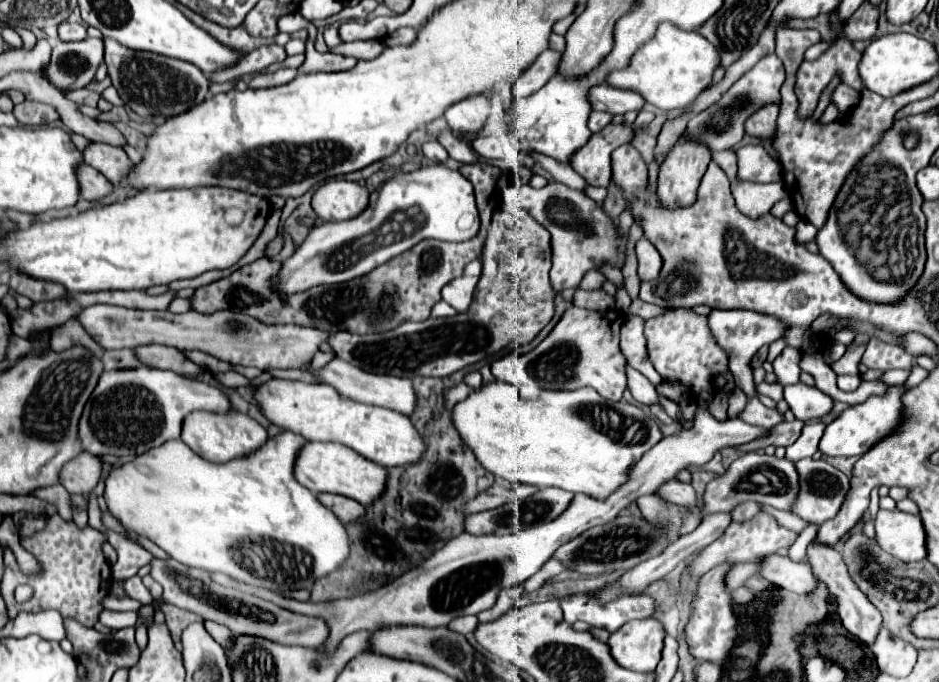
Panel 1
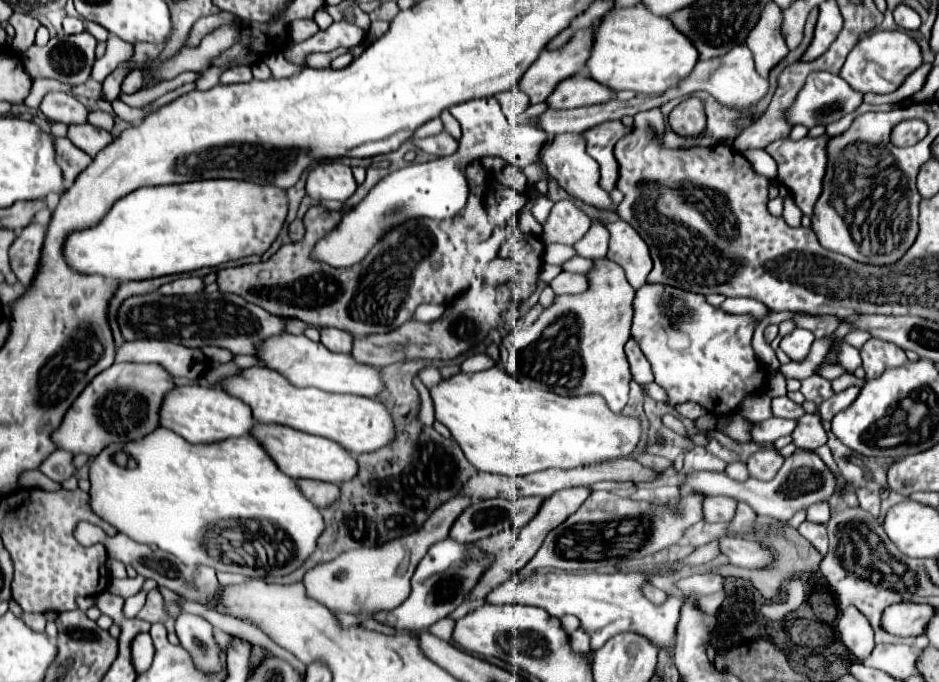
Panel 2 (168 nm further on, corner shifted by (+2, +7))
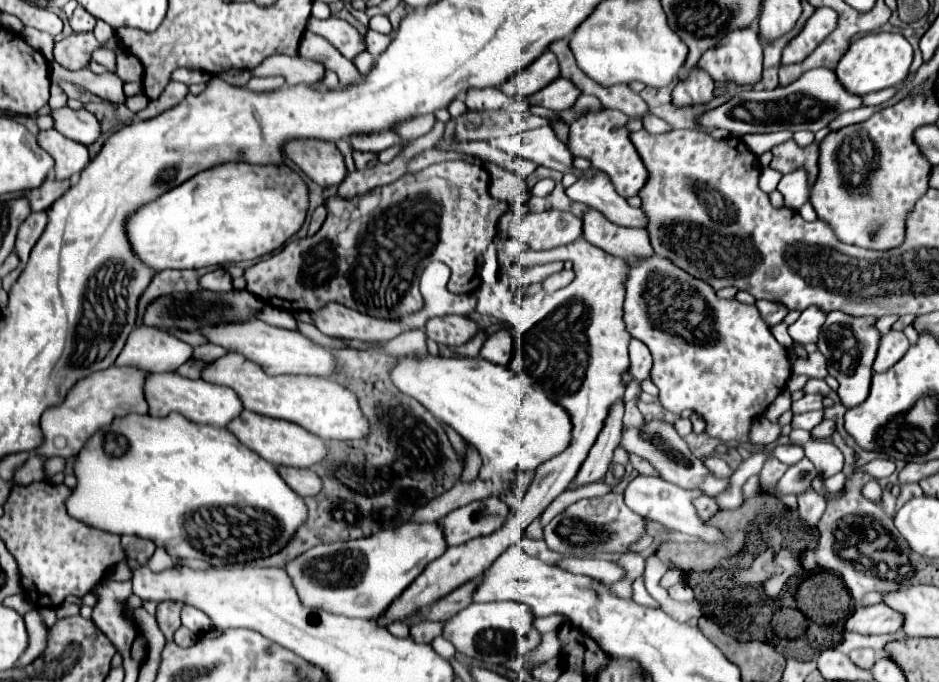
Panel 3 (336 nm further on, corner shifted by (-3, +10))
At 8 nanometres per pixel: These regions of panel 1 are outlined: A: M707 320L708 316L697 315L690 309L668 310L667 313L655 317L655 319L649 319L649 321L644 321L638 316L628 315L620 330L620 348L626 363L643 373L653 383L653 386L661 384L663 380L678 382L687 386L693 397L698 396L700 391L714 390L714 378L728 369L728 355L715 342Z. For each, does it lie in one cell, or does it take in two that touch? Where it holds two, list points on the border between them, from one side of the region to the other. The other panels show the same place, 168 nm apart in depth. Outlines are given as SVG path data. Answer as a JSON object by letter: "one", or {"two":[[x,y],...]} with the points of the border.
{"A":{"two":[[644,321],[643,333],[647,356],[663,379]]}}

